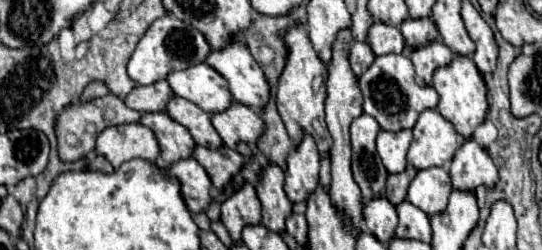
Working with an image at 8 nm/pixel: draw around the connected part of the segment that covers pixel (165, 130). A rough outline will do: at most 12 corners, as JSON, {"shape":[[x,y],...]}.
{"shape":[[166,112],[142,114],[166,164],[188,158],[194,140]]}

